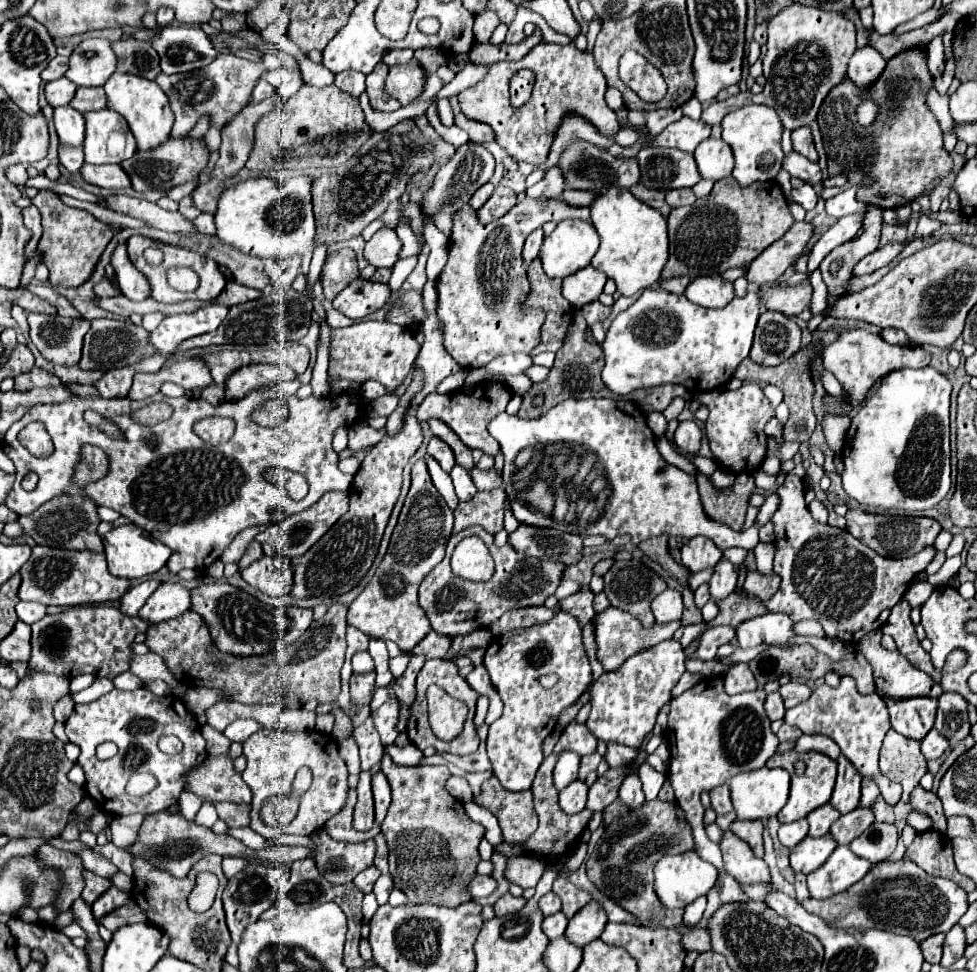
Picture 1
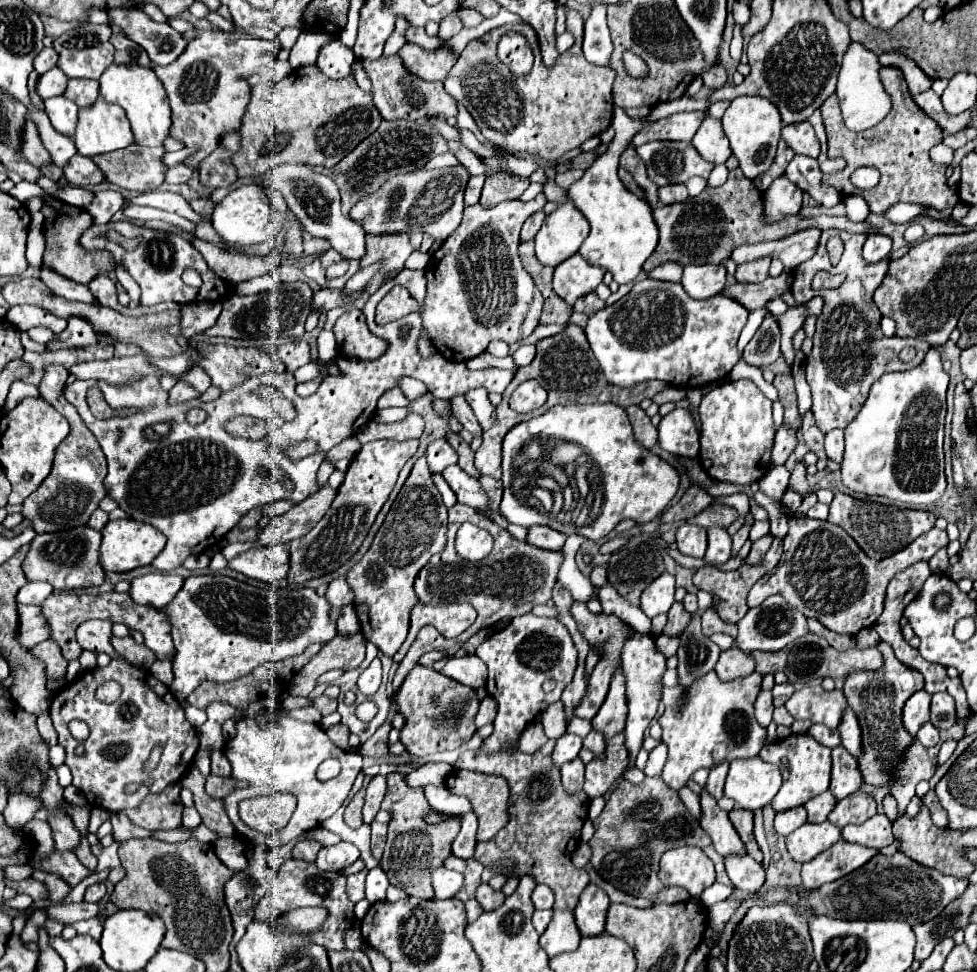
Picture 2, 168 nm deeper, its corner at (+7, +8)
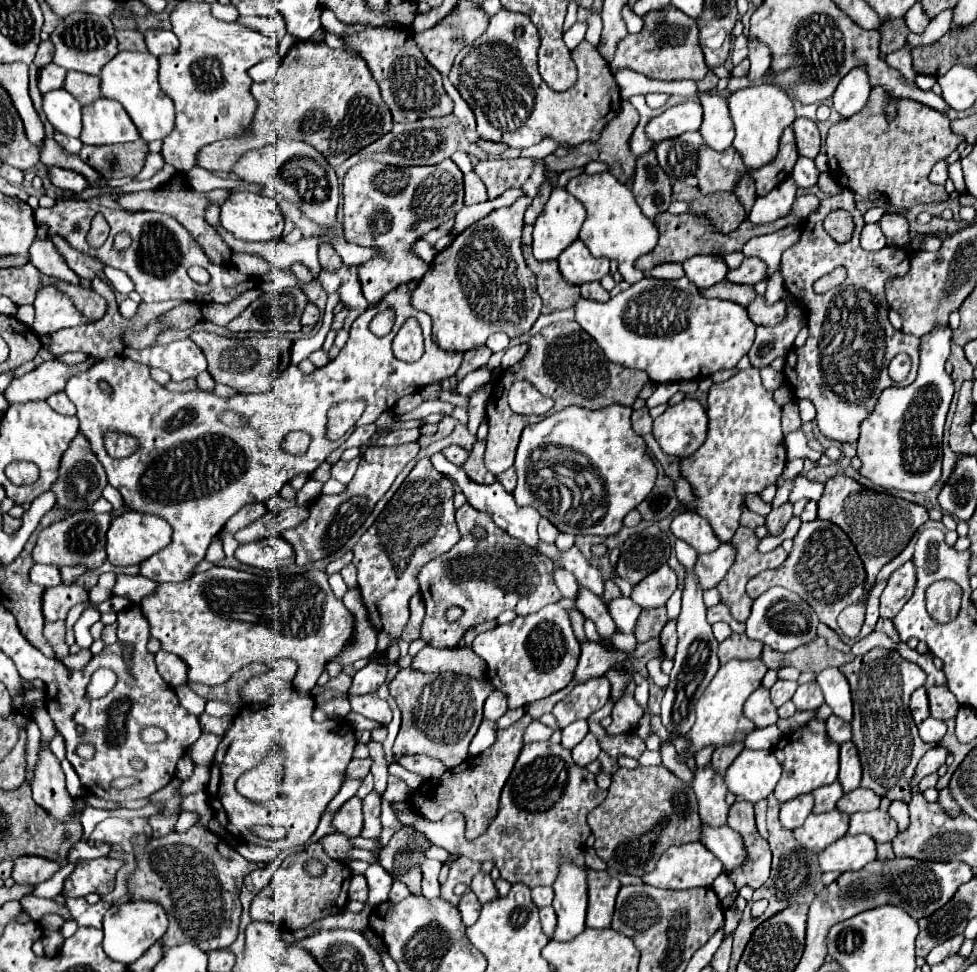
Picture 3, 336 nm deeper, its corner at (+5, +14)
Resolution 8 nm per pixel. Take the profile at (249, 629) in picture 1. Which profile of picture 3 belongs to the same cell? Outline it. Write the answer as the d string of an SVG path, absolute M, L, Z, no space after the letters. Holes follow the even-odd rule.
M211 568L209 572L195 574L183 584L159 584L157 592L141 600L141 610L151 624L151 636L161 642L161 648L177 654L189 666L189 682L207 686L225 684L237 670L251 662L293 658L299 664L293 685L303 692L311 692L325 670L325 664L337 658L353 642L355 632L353 614L333 596L325 570L267 578L235 568Z

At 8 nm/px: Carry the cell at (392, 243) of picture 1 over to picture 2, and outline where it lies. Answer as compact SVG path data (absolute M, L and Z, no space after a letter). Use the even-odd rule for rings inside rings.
M281 164L269 170L267 174L261 176L261 184L275 188L283 194L287 200L287 206L301 218L305 230L311 236L319 236L331 242L331 248L335 248L341 256L345 258L363 258L365 256L365 236L363 228L358 222L350 218L343 218L341 214L340 191L331 178L325 174L317 174L311 170L311 166L305 164Z

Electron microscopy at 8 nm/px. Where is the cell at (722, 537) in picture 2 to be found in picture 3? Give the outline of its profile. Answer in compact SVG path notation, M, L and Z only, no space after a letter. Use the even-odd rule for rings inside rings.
M757 368L741 370L733 378L713 384L707 404L709 438L693 456L681 460L679 470L695 496L689 508L709 520L721 542L729 542L739 528L747 494L753 492L759 496L783 476L787 456L781 432L781 408L773 402L773 392L763 386Z

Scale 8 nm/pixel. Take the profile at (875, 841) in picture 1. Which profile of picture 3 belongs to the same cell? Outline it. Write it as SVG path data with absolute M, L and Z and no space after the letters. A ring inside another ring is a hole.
M883 810L857 812L851 816L849 834L869 834L875 842L893 842L897 836L897 822Z

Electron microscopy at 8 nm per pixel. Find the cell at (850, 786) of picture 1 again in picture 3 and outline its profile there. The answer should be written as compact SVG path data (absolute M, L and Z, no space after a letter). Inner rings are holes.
M853 742L841 744L841 768L839 768L839 784L845 792L855 790L861 782L861 762L857 756L857 748Z

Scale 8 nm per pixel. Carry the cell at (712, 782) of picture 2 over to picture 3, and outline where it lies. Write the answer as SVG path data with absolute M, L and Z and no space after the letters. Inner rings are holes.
M725 744L721 748L717 748L713 752L713 768L719 772L719 774L725 774L727 768L731 766L731 762L737 758L737 754L743 750L745 746L743 744Z

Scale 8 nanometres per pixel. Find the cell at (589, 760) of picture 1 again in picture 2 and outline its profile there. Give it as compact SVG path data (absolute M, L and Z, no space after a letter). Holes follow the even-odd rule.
M595 730L583 740L583 748L591 750L595 756L601 756L601 754L603 754L603 746L605 746L605 740L603 740L603 736L601 736L599 732L595 732Z

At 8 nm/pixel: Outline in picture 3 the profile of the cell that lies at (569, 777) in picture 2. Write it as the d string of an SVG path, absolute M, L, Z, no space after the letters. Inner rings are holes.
M589 732L573 750L573 760L575 760L575 764L579 764L579 766L587 766L589 762L593 762L593 760L597 760L597 756L599 756L599 752L601 752L601 748L599 748L599 742L597 742L597 738Z

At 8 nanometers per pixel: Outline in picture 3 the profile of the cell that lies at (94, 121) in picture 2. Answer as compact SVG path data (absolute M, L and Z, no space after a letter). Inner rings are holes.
M99 98L93 104L83 106L83 132L79 136L83 144L101 146L137 138L139 132L121 104L109 98Z

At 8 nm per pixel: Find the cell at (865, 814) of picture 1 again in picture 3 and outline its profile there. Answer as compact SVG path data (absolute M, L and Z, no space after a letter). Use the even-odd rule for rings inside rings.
M857 788L857 790L853 790L853 792L847 792L847 794L837 802L837 808L839 808L841 812L855 814L855 812L865 812L865 810L877 810L877 808L879 808L879 802L881 802L881 798L879 798L873 790Z

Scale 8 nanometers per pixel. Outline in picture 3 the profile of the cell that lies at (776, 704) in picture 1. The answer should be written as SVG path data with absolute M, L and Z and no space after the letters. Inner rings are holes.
M763 686L757 688L745 702L745 708L743 708L745 716L749 720L753 720L753 724L757 728L765 728L765 726L771 726L779 720L777 716L777 708L771 704L771 698L769 698L769 690L765 690Z

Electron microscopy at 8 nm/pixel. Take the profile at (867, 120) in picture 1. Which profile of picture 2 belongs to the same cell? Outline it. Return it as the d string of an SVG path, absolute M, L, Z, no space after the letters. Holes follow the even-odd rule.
M853 42L843 56L839 82L837 82L837 96L845 126L853 132L861 132L879 124L891 110L891 96L887 94L887 90L883 90L883 84L879 80L879 68L881 64L877 56L871 54L871 50L867 50L865 46L859 46L859 42Z

